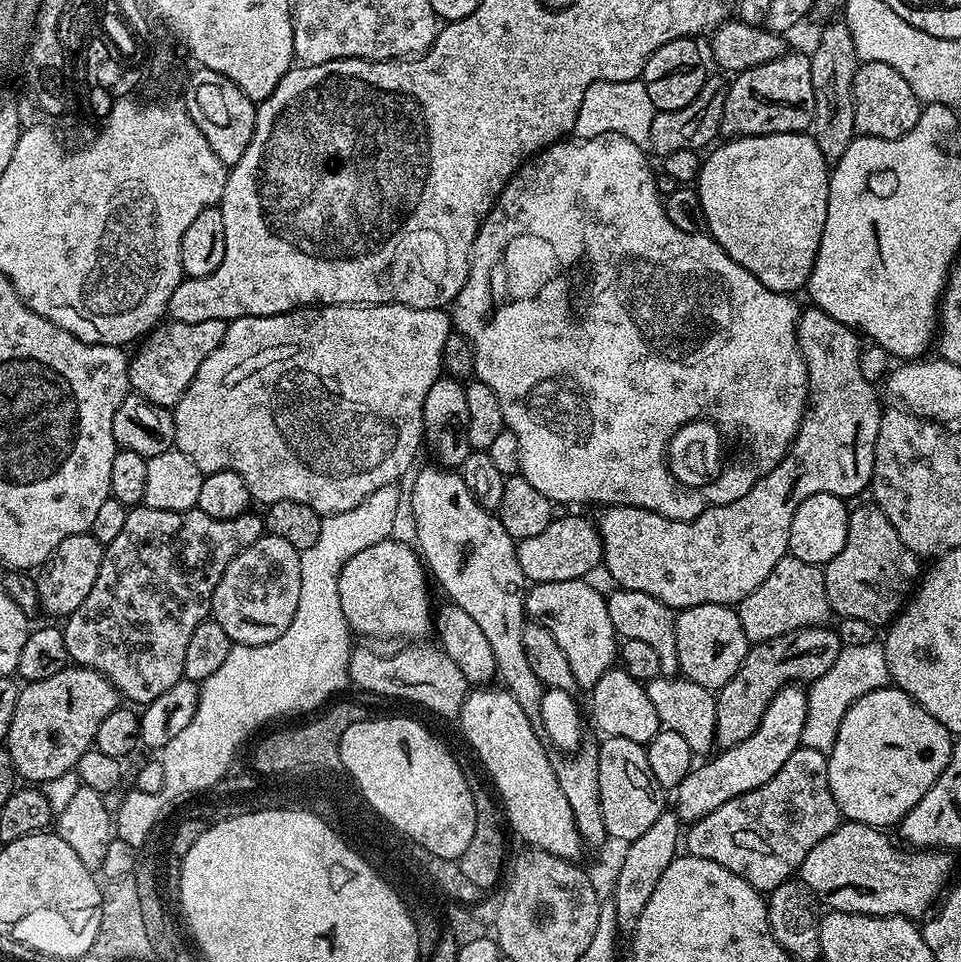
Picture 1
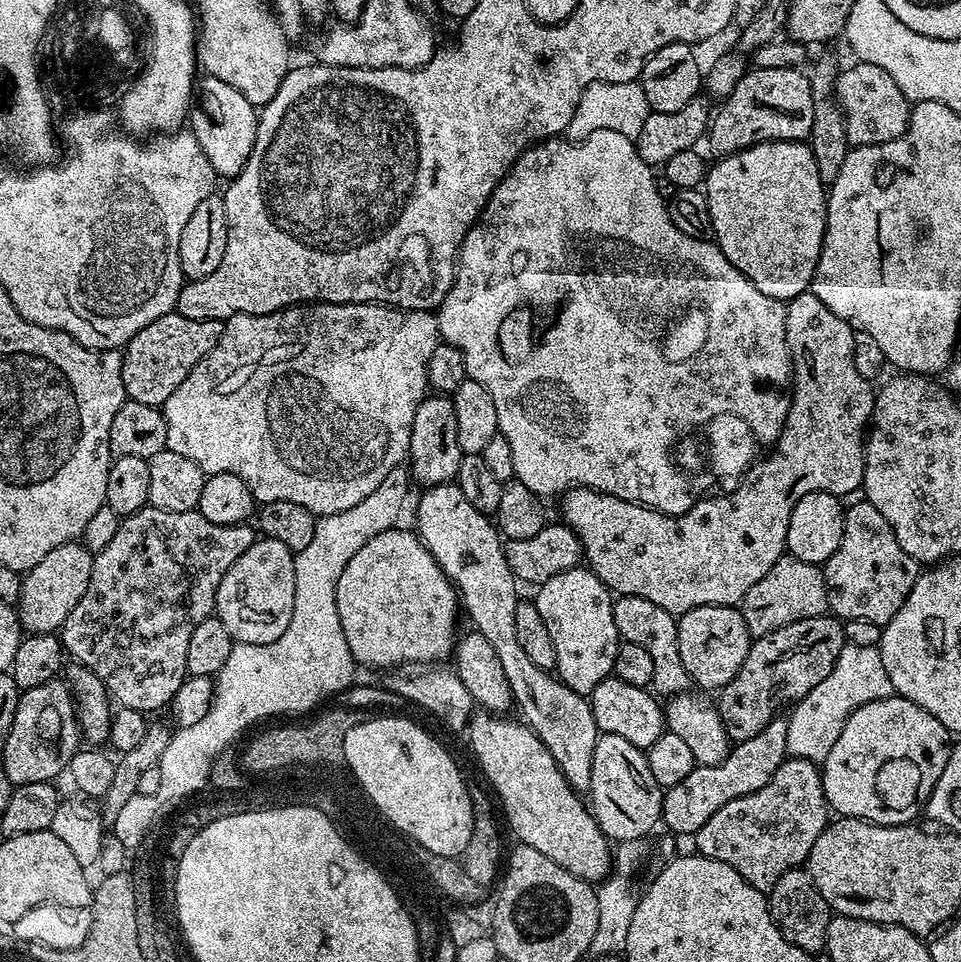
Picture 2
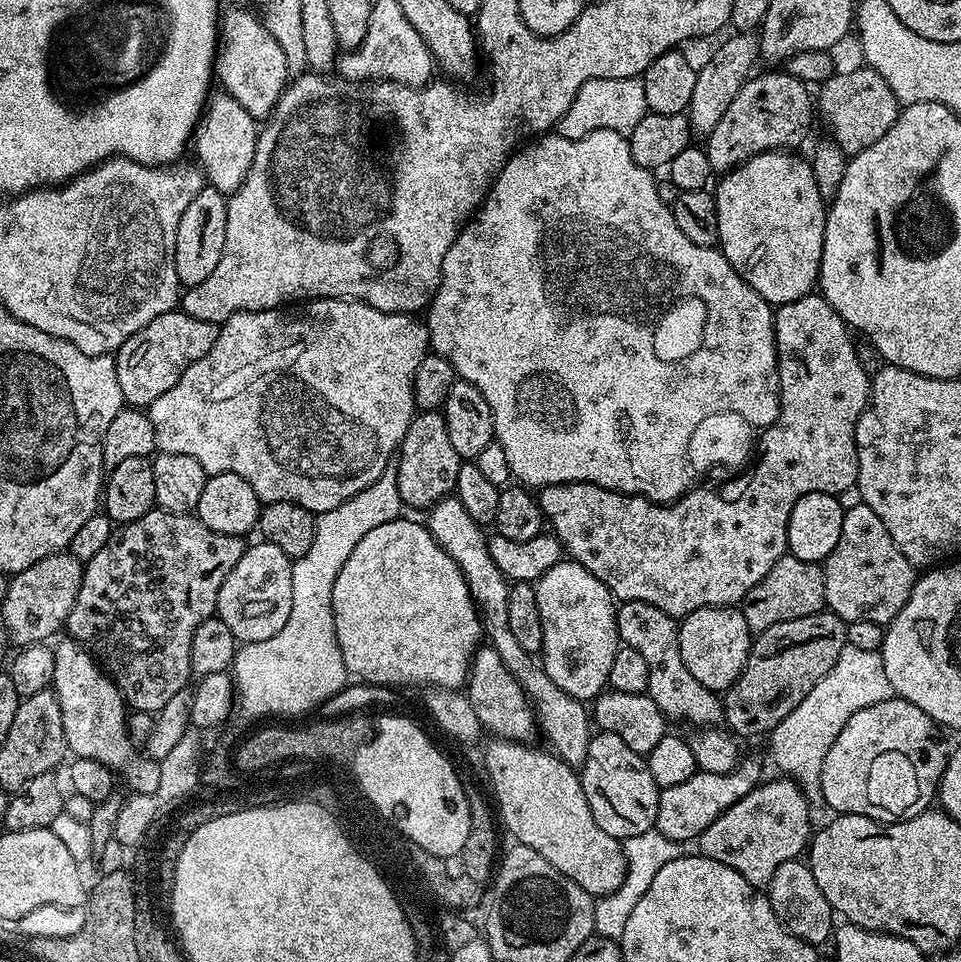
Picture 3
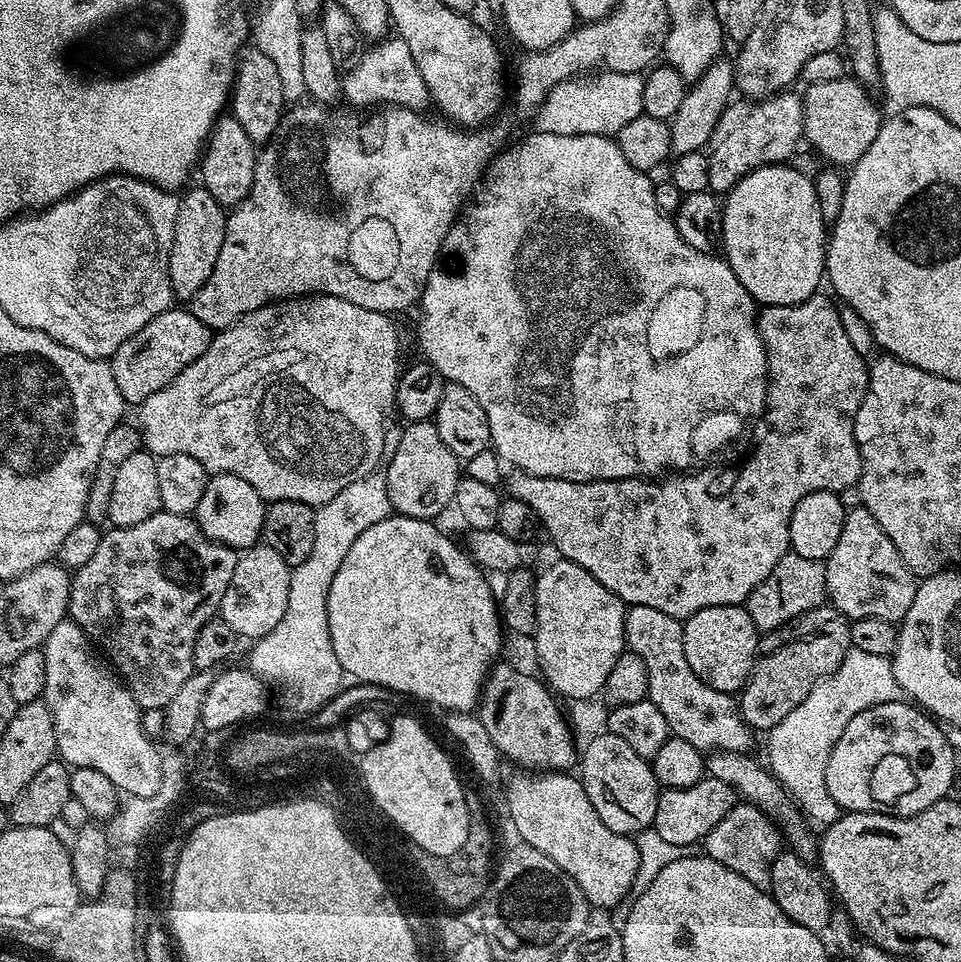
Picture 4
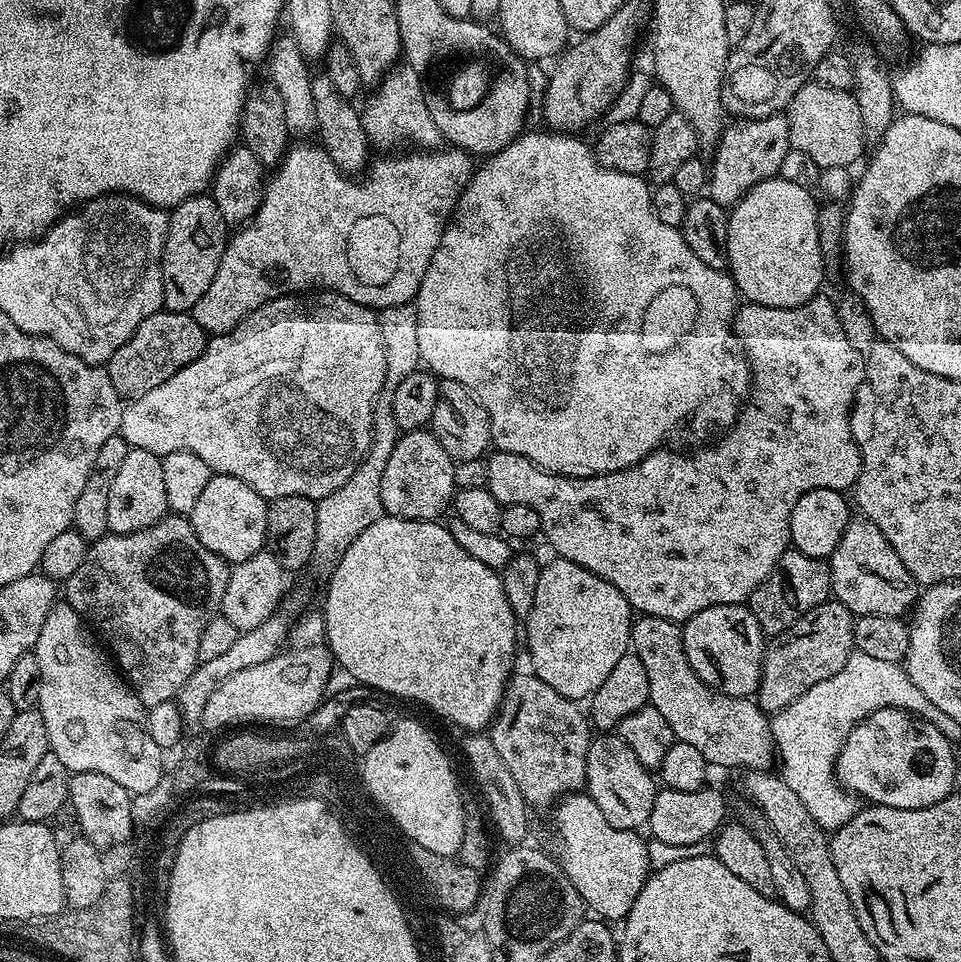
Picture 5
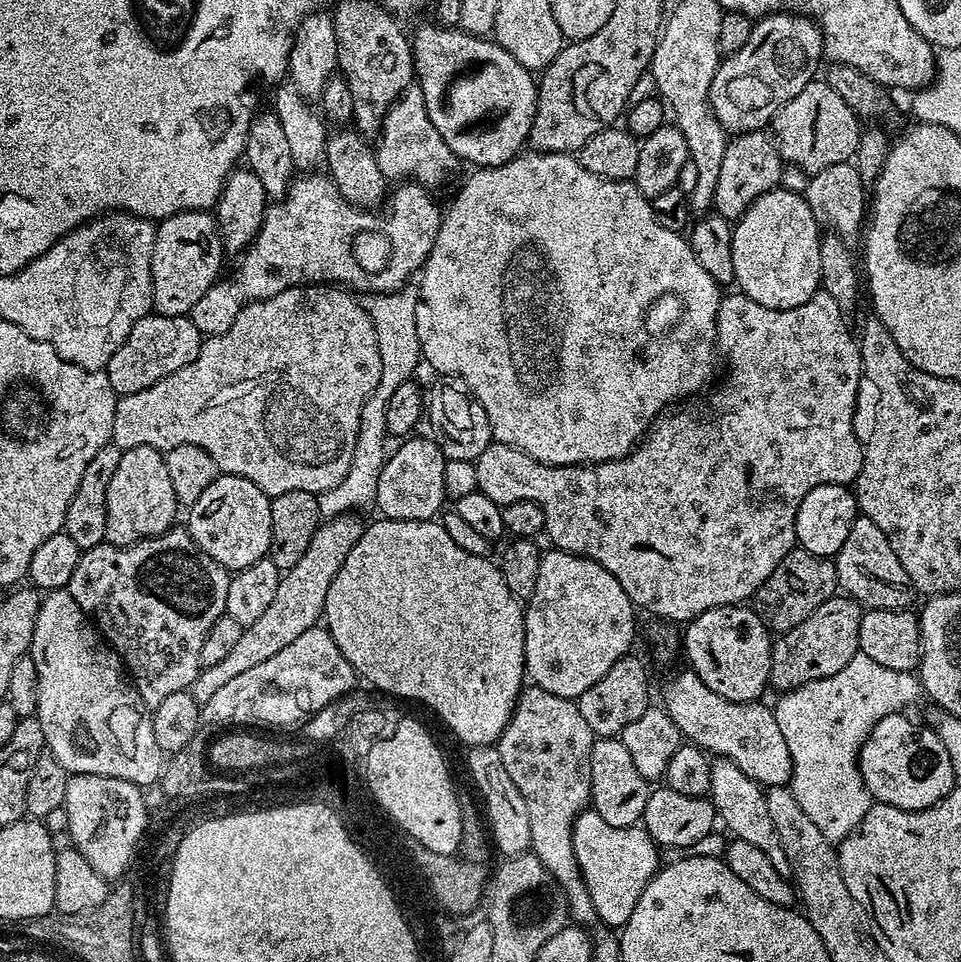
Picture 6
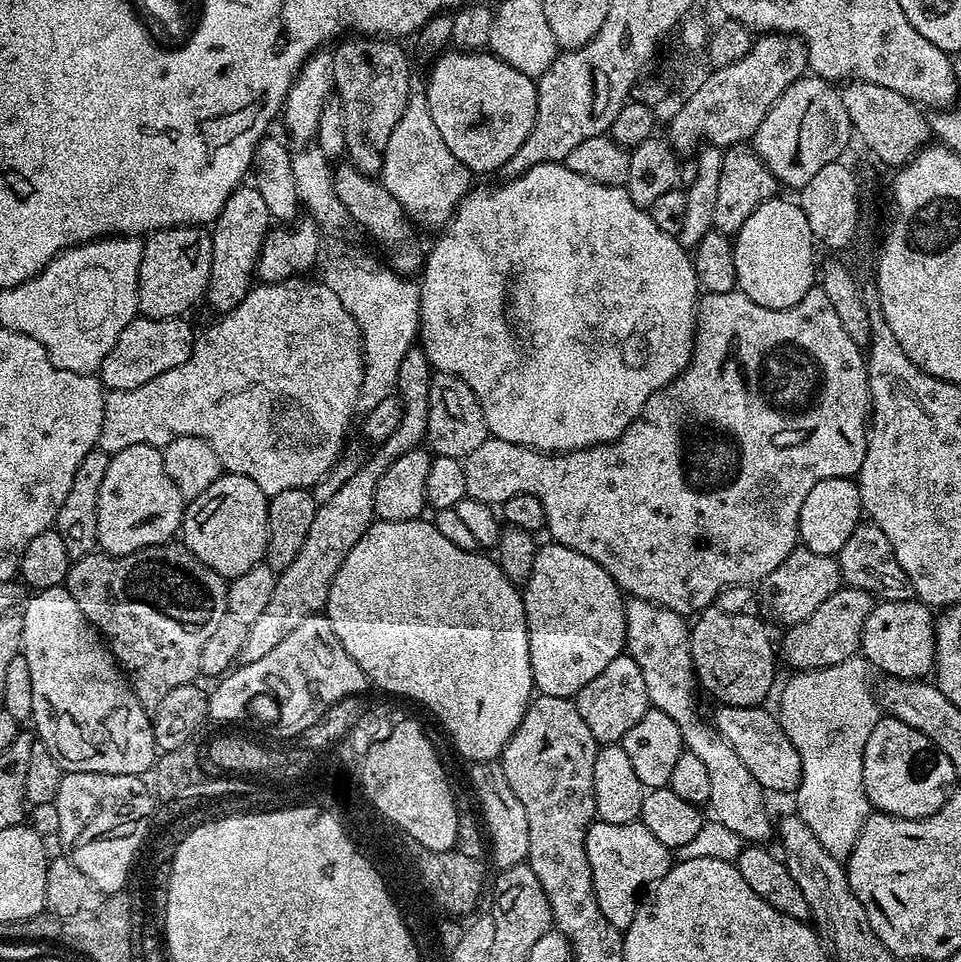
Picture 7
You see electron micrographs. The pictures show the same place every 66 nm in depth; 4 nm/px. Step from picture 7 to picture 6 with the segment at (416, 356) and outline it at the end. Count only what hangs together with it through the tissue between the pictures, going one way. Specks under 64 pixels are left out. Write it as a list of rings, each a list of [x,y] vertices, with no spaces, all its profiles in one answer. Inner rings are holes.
[[[345,514],[325,519],[321,523],[314,538],[310,538],[310,546],[306,546],[306,554],[302,554],[302,558],[298,558],[298,562],[294,562],[294,566],[281,575],[274,602],[270,602],[270,607],[259,616],[258,622],[245,627],[242,638],[238,638],[238,643],[230,649],[228,657],[222,658],[222,662],[200,669],[198,678],[190,689],[198,703],[204,705],[210,702],[211,696],[219,688],[226,686],[230,678],[259,666],[261,662],[266,662],[266,658],[274,658],[274,654],[290,646],[294,638],[299,638],[301,634],[306,634],[306,630],[321,623],[330,582],[334,582],[342,562],[346,562],[346,554],[350,554],[350,550],[364,533],[365,521],[360,521],[358,517],[356,514]]]

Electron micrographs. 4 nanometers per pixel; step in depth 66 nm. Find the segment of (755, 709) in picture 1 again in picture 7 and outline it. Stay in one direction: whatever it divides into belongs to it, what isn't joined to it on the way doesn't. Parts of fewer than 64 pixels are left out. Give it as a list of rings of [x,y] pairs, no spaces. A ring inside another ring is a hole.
[[[842,586],[810,618],[791,625],[784,636],[784,641],[778,644],[778,652],[792,670],[809,672],[815,668],[829,668],[846,662],[850,657],[861,651],[860,637],[867,615],[874,605],[874,598],[866,590],[858,590]]]

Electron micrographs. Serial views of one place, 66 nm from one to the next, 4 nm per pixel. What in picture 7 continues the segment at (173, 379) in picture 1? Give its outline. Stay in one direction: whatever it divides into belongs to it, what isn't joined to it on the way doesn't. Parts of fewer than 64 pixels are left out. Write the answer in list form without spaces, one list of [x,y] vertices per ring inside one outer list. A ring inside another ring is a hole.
[[[137,315],[135,320],[118,334],[118,342],[114,342],[114,350],[106,354],[98,373],[98,379],[105,389],[121,392],[134,390],[138,386],[146,386],[150,378],[158,378],[158,374],[166,374],[166,370],[174,370],[174,366],[182,366],[186,358],[190,358],[194,343],[194,331],[187,324],[187,319],[152,320],[148,316]]]

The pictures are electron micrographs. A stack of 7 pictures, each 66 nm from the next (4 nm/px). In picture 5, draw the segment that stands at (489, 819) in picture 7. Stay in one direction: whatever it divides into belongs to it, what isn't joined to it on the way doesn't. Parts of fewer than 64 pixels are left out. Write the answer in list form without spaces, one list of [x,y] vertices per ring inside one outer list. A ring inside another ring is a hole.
[[[468,734],[463,738],[464,756],[468,759],[468,768],[472,771],[473,778],[476,779],[475,787],[486,805],[486,812],[495,835],[497,832],[505,840],[505,845],[523,845],[529,839],[527,836],[530,805],[522,798],[518,782],[514,782],[514,774],[506,770],[506,762],[502,762],[502,757],[498,755],[498,749],[495,748],[491,735]]]

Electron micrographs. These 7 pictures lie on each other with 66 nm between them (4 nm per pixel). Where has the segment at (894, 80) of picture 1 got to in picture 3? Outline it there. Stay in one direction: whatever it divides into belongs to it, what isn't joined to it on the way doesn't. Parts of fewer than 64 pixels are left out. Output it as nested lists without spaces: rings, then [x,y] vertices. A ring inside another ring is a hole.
[[[867,66],[859,67],[853,72],[837,71],[818,88],[819,119],[821,116],[832,127],[831,135],[847,154],[861,152],[866,146],[874,146],[874,142],[878,142],[878,138],[882,138],[882,134],[894,126],[902,107],[894,90],[886,86],[886,78],[882,78],[882,74]]]

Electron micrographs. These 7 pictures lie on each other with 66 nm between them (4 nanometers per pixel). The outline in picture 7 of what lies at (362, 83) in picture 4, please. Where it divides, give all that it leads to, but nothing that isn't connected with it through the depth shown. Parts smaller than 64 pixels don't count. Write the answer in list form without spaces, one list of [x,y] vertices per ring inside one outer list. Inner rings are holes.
[[[419,94],[409,99],[402,118],[398,118],[398,126],[394,126],[390,142],[386,142],[384,165],[378,176],[386,190],[394,194],[397,205],[417,225],[425,224],[435,230],[447,225],[474,184],[473,173],[458,162],[458,158],[450,154],[450,146],[442,142],[442,134],[438,134],[438,126],[434,126],[434,118],[430,118],[427,99]]]

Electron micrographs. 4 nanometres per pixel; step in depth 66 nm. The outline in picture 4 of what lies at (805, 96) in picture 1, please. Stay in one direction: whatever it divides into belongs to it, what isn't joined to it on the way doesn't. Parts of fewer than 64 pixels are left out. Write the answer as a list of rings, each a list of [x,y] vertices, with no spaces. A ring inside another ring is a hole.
[[[795,91],[777,92],[765,100],[736,98],[717,120],[706,151],[710,162],[708,191],[726,194],[754,170],[767,164],[791,161],[796,147],[804,140],[804,101]]]

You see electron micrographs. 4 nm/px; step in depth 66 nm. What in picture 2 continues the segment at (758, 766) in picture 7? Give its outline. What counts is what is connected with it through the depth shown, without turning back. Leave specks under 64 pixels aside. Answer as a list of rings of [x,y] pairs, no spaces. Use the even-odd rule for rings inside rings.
[[[616,596],[612,605],[614,626],[618,626],[621,637],[629,644],[646,646],[650,659],[654,661],[654,678],[650,688],[657,697],[671,698],[687,689],[690,684],[688,671],[682,666],[682,654],[678,654],[678,620],[672,613],[646,602],[646,598]]]

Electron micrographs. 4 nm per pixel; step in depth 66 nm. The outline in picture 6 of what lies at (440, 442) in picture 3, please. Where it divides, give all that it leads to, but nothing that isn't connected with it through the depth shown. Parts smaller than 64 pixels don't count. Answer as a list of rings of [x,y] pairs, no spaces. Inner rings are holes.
[[[413,434],[391,449],[390,455],[382,466],[382,474],[378,474],[378,490],[374,501],[379,515],[385,520],[436,520],[441,515],[446,503],[446,457],[435,440],[427,435]]]

